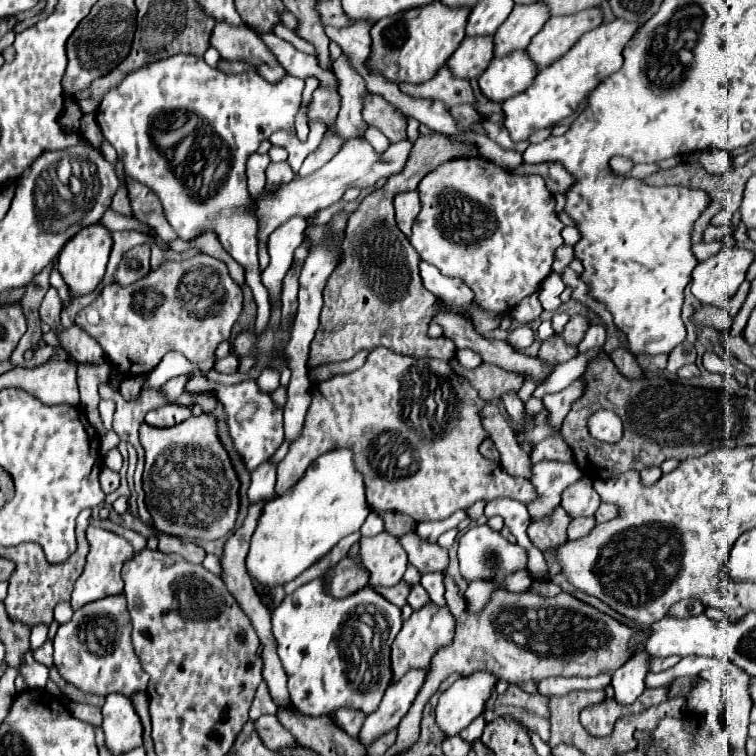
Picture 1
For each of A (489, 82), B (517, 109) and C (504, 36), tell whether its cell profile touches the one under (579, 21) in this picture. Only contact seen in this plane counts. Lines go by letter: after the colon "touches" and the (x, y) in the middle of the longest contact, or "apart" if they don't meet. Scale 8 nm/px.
A: touches (531, 60)
B: touches (570, 47)
C: touches (537, 32)

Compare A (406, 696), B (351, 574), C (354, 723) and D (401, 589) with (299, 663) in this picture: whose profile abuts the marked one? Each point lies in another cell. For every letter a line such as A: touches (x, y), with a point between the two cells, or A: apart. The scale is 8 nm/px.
A: touches (381, 700)
B: touches (342, 597)
C: touches (351, 709)
D: touches (387, 598)

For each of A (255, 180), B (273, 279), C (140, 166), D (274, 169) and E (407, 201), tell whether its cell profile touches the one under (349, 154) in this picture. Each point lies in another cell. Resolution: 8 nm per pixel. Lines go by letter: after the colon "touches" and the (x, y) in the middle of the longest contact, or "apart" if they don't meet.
A: touches (260, 193)
B: touches (270, 235)
C: touches (256, 234)
D: touches (280, 183)
E: apart

